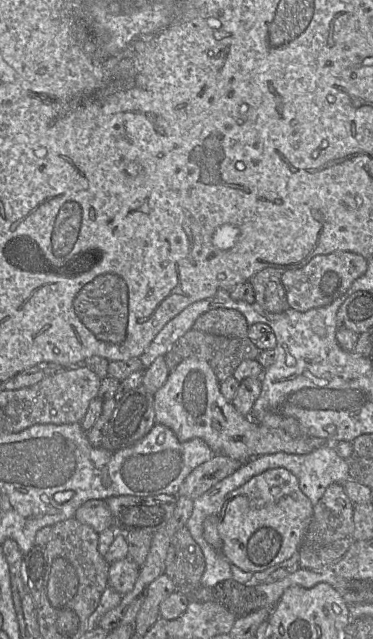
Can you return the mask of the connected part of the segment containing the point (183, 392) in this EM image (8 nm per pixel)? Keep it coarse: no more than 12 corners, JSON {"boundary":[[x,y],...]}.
{"boundary":[[195,357],[154,394],[155,423],[180,442],[249,461],[327,444],[242,416]]}

